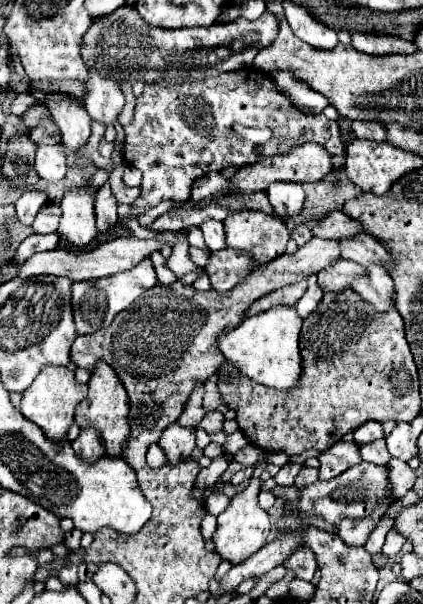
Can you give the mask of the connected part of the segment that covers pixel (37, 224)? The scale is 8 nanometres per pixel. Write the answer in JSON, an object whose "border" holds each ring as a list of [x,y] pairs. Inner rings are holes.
{"border":[[[46,204],[42,206],[42,210],[38,212],[32,228],[38,234],[50,234],[58,230],[58,220],[60,220],[60,210],[56,204]]]}

